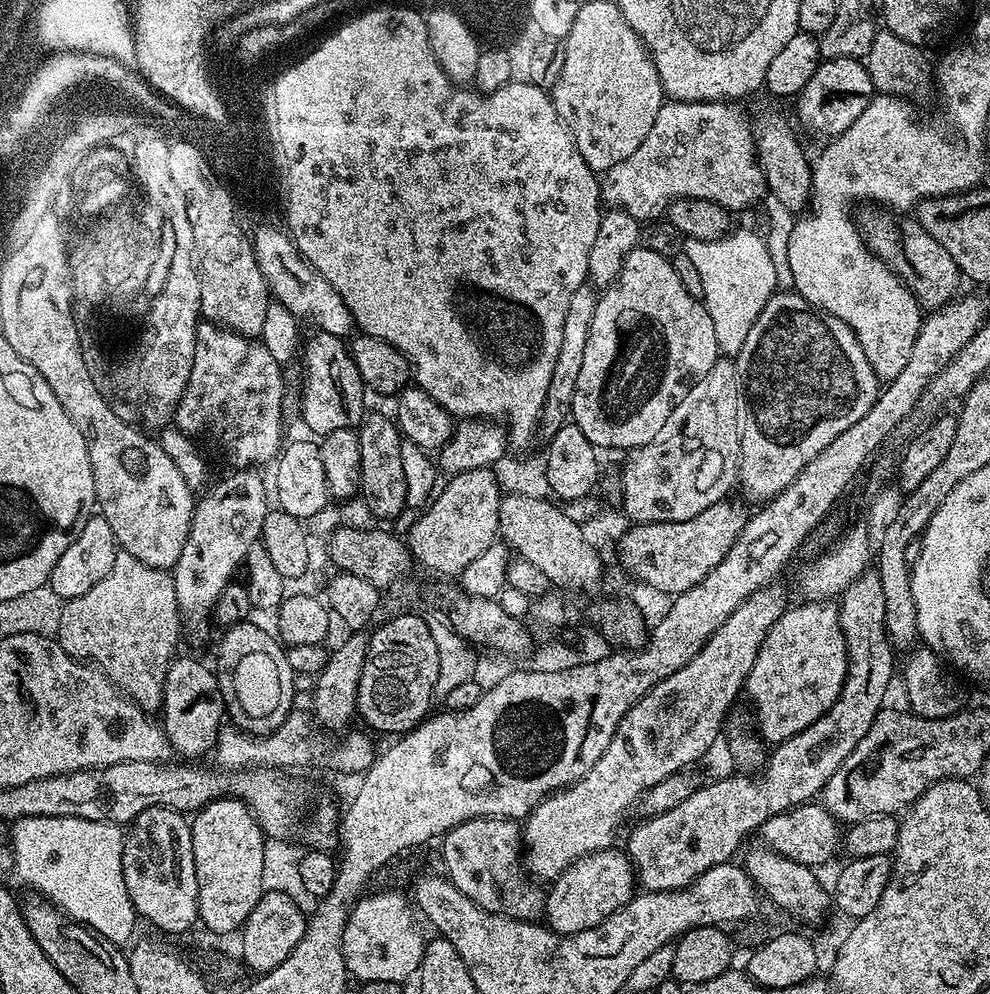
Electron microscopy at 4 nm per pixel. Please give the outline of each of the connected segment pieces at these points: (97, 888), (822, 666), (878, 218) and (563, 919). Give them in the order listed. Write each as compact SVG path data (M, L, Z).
M23 816L11 828L10 847L14 876L22 883L29 884L33 893L55 904L76 923L87 924L97 936L107 940L109 944L124 946L120 944L127 945L133 939L132 931L136 928L138 917L135 906L130 902L130 894L126 890L122 874L125 833L118 830L117 825L96 823L82 817Z
M828 600L789 607L766 634L746 681L746 692L752 695L756 716L761 720L759 735L775 746L826 714L840 697L847 669L839 607Z
M864 206L860 213L855 213L856 227L860 235L864 237L864 243L868 249L887 266L903 284L914 294L921 309L935 310L948 303L957 295L956 287L962 281L962 273L959 266L922 230L922 226L914 218L904 218L899 224L889 209L883 206Z
M610 847L602 852L591 852L556 877L551 885L552 893L548 896L547 927L559 936L573 936L598 926L623 904L630 903L638 888L634 865L627 851L616 851L615 847Z

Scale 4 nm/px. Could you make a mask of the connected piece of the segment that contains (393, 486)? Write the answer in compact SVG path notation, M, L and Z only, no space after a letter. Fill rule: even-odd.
M376 412L365 415L358 428L360 438L359 495L369 504L376 518L396 516L407 505L406 476L402 466L402 435L391 415Z

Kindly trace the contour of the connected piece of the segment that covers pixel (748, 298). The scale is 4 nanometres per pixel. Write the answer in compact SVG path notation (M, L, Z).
M729 231L717 240L689 240L685 239L684 256L692 263L696 276L700 279L700 292L704 309L710 314L710 322L714 322L714 338L718 338L721 357L735 358L742 350L742 342L746 342L746 334L750 334L750 326L758 322L758 314L770 302L770 298L777 291L774 265L767 253L765 237L752 232Z

